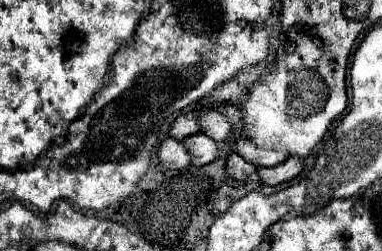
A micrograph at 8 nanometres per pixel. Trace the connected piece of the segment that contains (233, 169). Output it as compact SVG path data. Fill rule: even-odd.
M229 154L229 160L227 160L227 172L229 176L233 176L235 180L239 182L247 182L247 180L253 180L253 182L259 182L259 176L257 176L257 168L253 164L249 164L247 160L243 160L239 154Z

